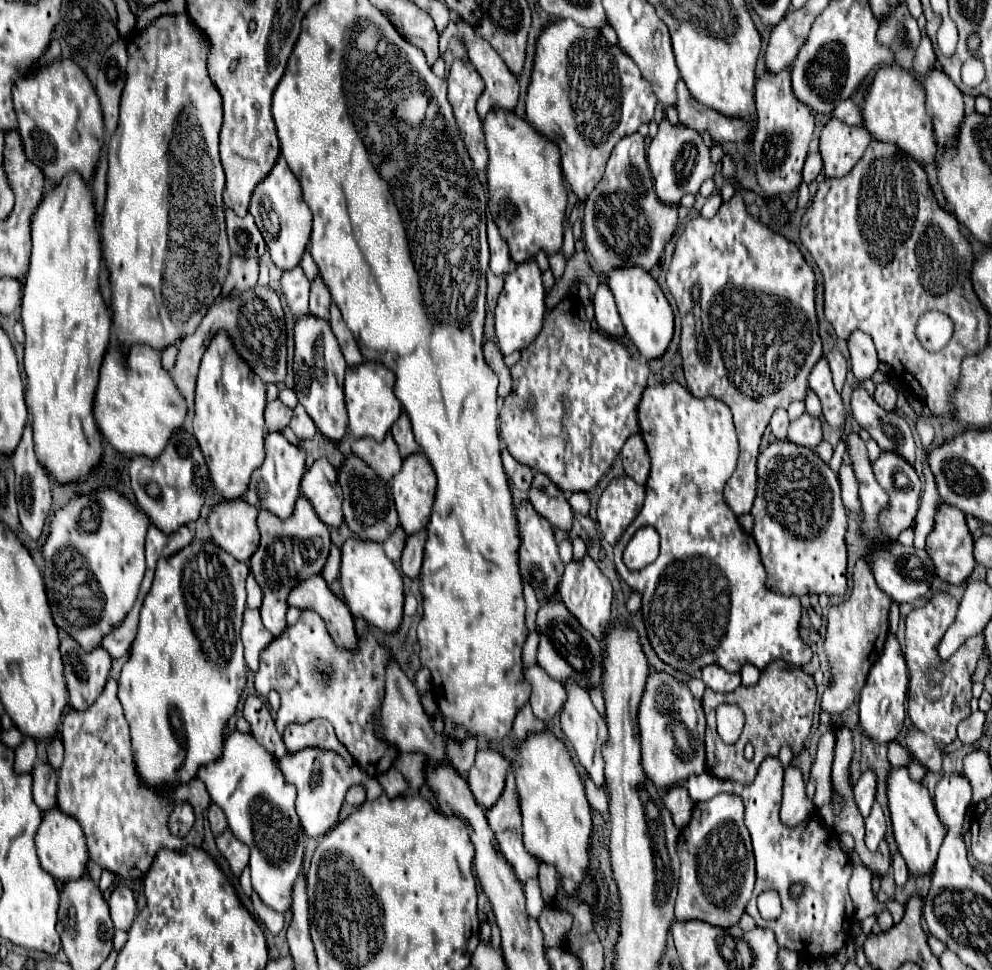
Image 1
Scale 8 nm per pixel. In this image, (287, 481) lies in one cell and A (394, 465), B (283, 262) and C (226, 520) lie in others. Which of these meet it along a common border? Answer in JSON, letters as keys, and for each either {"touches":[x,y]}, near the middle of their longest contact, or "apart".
{"A":"apart","B":"apart","C":{"touches":[251,504]}}

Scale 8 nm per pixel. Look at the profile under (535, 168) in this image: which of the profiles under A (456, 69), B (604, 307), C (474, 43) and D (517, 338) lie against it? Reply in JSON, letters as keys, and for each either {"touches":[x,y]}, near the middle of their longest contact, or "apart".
{"A":{"touches":[485,145]},"B":"apart","C":{"touches":[497,110]},"D":{"touches":[523,261]}}

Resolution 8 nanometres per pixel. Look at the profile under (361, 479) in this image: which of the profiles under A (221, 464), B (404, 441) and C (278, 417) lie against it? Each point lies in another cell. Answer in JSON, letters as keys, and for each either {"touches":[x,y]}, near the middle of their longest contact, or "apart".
{"A":"apart","B":"apart","C":"apart"}

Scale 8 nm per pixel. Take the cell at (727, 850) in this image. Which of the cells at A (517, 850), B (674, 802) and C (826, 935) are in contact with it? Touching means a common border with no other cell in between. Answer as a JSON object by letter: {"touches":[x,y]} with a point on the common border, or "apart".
{"A":"apart","B":{"touches":[690,818]},"C":{"touches":[749,837]}}

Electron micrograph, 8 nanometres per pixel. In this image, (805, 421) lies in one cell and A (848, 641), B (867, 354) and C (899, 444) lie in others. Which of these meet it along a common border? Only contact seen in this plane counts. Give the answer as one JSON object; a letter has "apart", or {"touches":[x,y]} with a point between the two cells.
{"A":"apart","B":"apart","C":"apart"}

